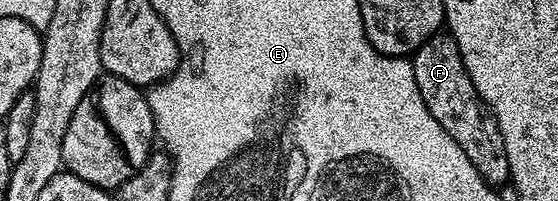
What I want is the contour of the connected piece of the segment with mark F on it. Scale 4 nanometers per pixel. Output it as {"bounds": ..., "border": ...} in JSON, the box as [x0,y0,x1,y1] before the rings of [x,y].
{"bounds":[411,33,511,185],"border":[[[440,33],[426,39],[413,53],[411,64],[413,77],[417,77],[417,89],[421,89],[425,105],[429,113],[433,113],[437,125],[465,149],[465,157],[477,165],[477,173],[481,173],[483,180],[492,185],[506,184],[511,174],[509,157],[505,157],[505,141],[487,103],[477,89],[473,89],[473,81],[465,69],[455,38],[449,33]]]}

